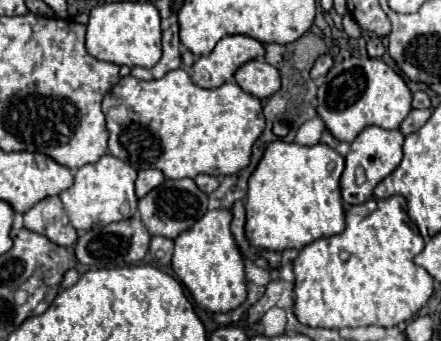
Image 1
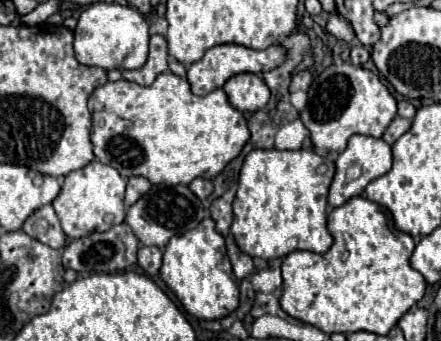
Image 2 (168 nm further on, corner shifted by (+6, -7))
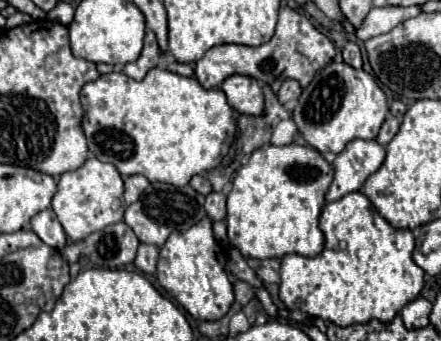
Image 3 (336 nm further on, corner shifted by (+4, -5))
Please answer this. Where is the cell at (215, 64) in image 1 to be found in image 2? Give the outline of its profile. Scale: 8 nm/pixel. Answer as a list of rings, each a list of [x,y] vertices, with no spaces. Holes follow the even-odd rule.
[[[216,45],[216,47],[208,49],[200,61],[196,61],[188,67],[188,83],[190,83],[194,95],[206,95],[206,93],[222,87],[232,75],[270,71],[270,69],[278,67],[280,63],[284,63],[284,57],[286,57],[286,53],[280,45],[270,45],[268,49],[262,49],[262,51],[244,47],[244,45]]]

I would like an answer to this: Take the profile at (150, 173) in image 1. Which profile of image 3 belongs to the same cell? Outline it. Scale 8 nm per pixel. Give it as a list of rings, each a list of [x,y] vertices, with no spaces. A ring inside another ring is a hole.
[[[130,175],[124,179],[124,203],[134,203],[142,191],[148,187],[148,179],[144,175]]]

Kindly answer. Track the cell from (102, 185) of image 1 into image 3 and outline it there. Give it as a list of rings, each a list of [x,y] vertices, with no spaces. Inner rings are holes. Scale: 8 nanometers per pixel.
[[[88,157],[80,169],[60,175],[58,191],[52,197],[52,209],[58,221],[62,223],[64,233],[72,241],[84,241],[90,233],[96,233],[112,223],[122,221],[126,209],[122,193],[124,193],[124,185],[118,169],[110,163],[98,161],[96,157]]]

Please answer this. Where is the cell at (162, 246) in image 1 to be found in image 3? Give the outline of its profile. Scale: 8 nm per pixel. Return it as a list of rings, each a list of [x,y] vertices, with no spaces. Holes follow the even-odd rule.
[[[140,243],[134,265],[142,271],[142,273],[154,273],[156,271],[156,263],[158,263],[158,247],[156,245],[148,245],[148,243]]]

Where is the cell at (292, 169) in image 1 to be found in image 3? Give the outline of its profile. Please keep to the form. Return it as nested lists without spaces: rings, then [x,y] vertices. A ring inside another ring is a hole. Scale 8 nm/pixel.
[[[266,145],[250,155],[250,161],[238,169],[232,191],[226,197],[228,241],[244,257],[270,259],[290,253],[316,257],[324,247],[324,235],[318,229],[318,217],[324,195],[332,183],[334,171],[320,153],[308,145]]]

